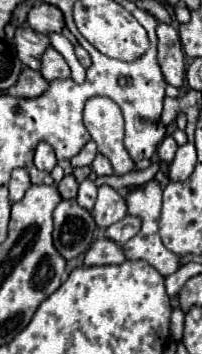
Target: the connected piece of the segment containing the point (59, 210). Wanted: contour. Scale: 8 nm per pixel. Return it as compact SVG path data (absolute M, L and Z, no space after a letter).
M61 200L53 212L53 222L53 242L65 260L77 258L91 246L97 224L91 212L75 200Z

